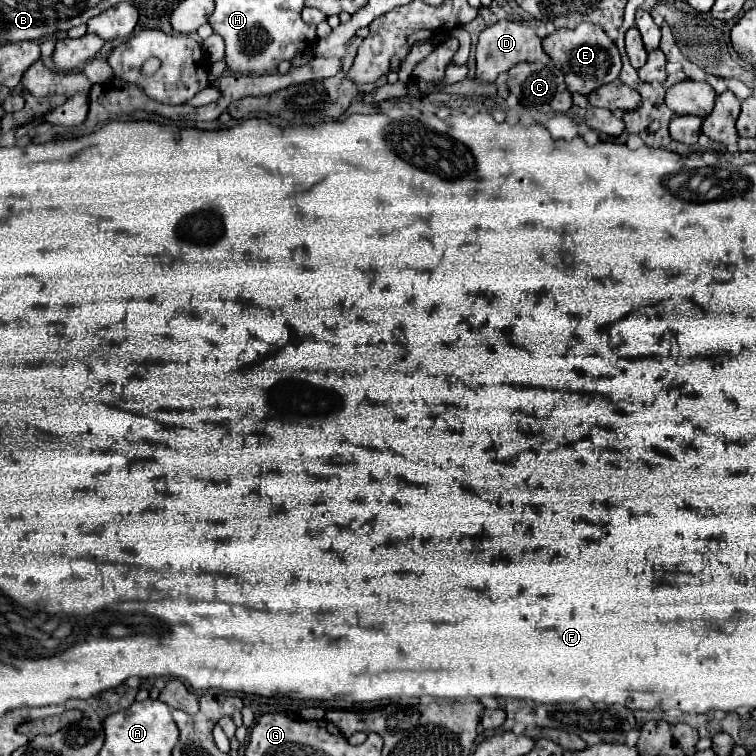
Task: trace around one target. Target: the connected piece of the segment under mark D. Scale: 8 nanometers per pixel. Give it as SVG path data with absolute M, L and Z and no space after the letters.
M501 19L495 25L485 27L481 31L481 37L477 43L477 77L481 81L493 83L499 77L499 73L509 71L513 65L517 65L521 61L549 63L549 55L543 51L543 39L535 33L533 27L517 23L517 21Z

